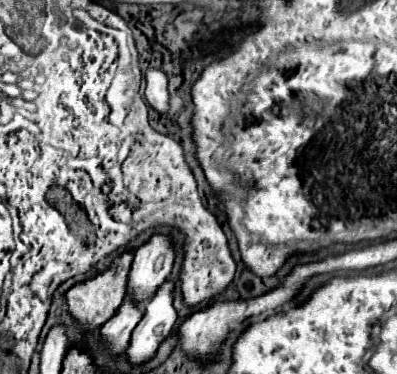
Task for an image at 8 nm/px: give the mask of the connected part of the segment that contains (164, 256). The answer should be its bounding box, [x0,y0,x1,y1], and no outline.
[126,236,174,308]

